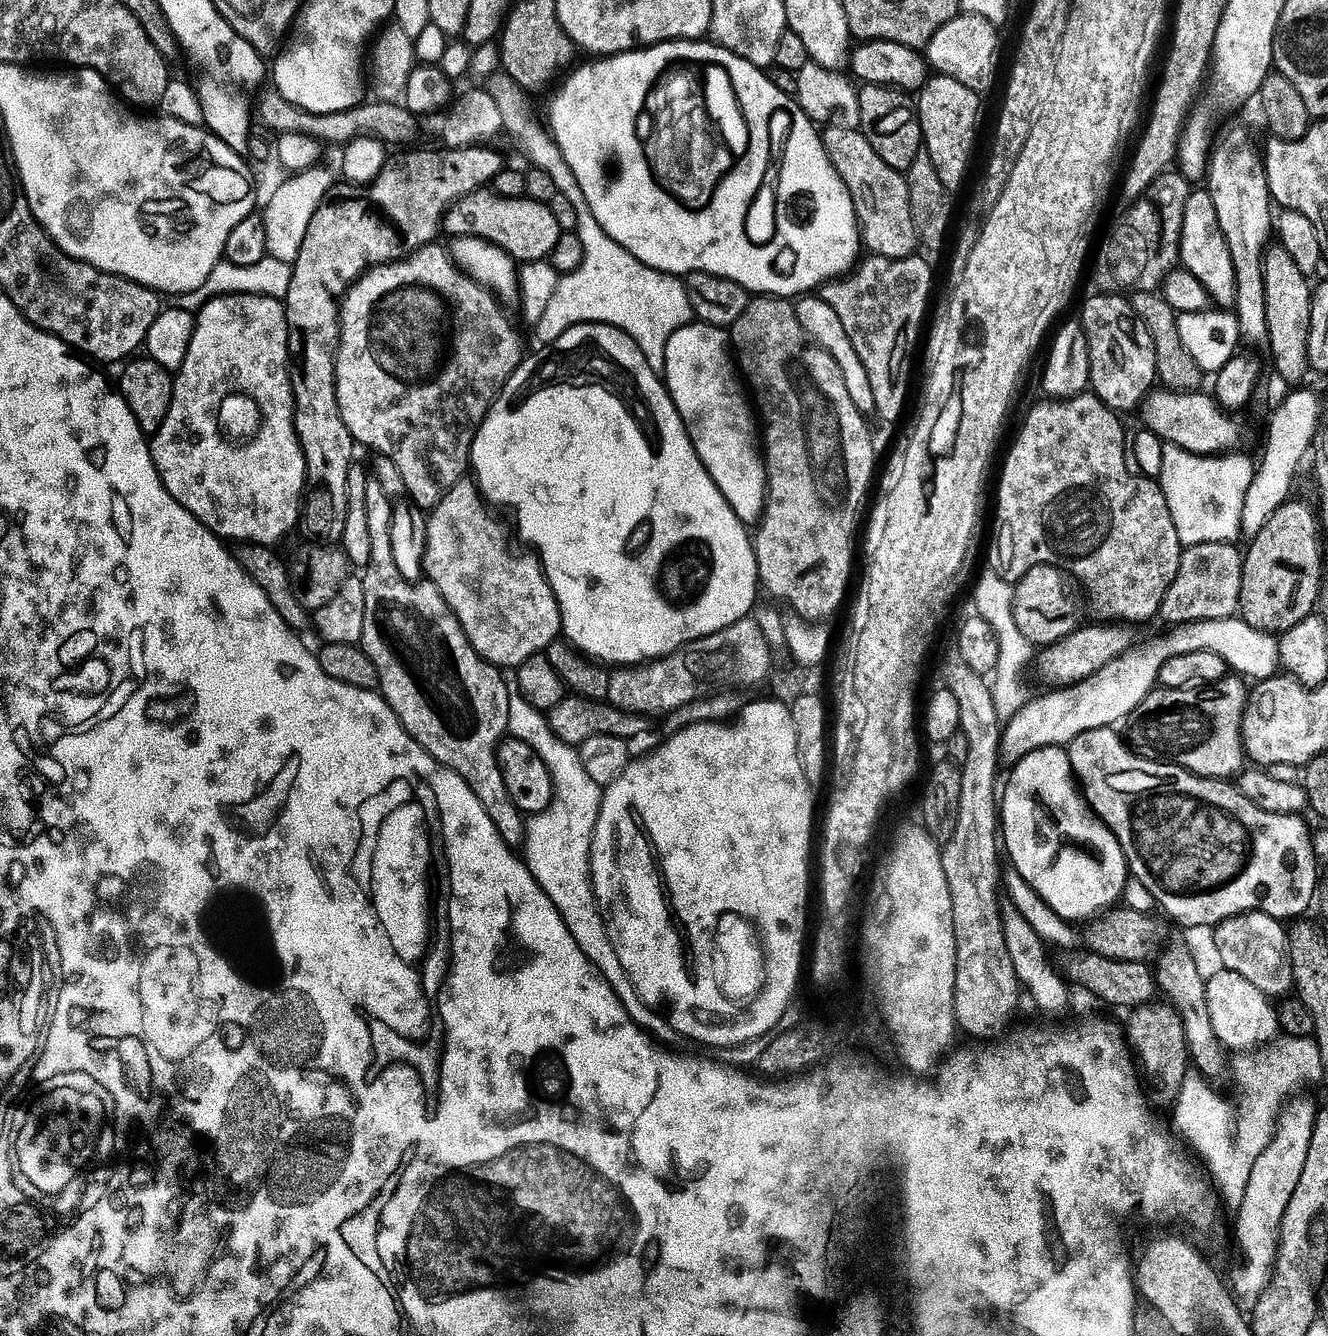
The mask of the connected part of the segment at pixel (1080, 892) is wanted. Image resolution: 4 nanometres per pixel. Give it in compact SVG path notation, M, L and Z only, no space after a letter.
M1063 747L1043 748L1040 751L1028 755L1018 764L1016 773L1012 776L1012 781L1008 784L1008 844L1007 847L1012 853L1014 862L1018 870L1026 878L1026 886L1034 890L1038 902L1047 910L1048 915L1060 925L1061 928L1067 928L1069 932L1085 933L1086 928L1096 928L1098 930L1104 922L1111 923L1129 911L1132 904L1132 888L1135 889L1136 875L1132 873L1132 867L1128 861L1128 855L1122 850L1122 846L1117 842L1116 837L1107 831L1105 825L1090 811L1085 797L1082 795L1082 789L1076 778L1076 771L1072 768L1072 763L1068 757L1067 751Z

